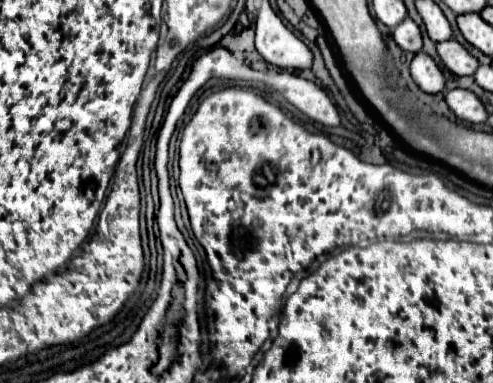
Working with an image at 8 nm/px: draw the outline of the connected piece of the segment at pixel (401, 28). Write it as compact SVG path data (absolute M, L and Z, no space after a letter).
M408 16L404 18L392 32L392 38L396 40L396 44L406 50L406 52L418 52L422 48L422 34L418 24Z

